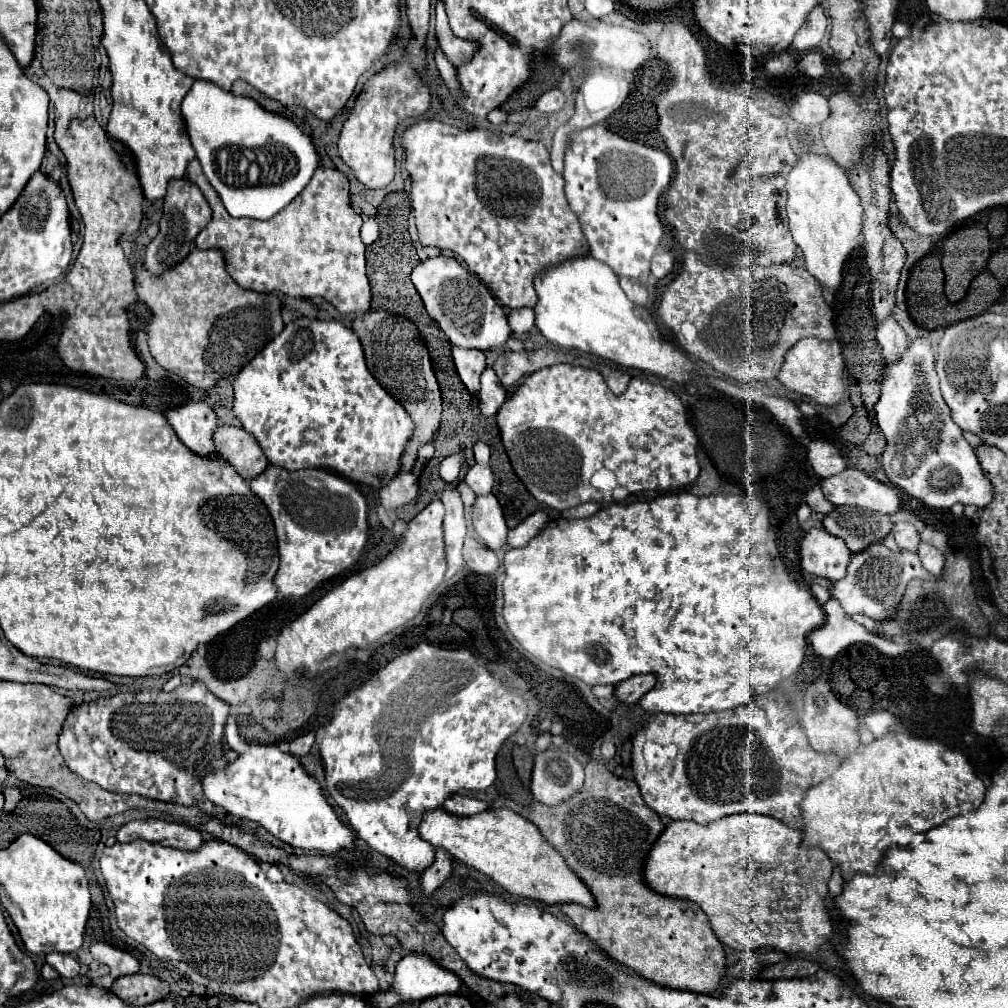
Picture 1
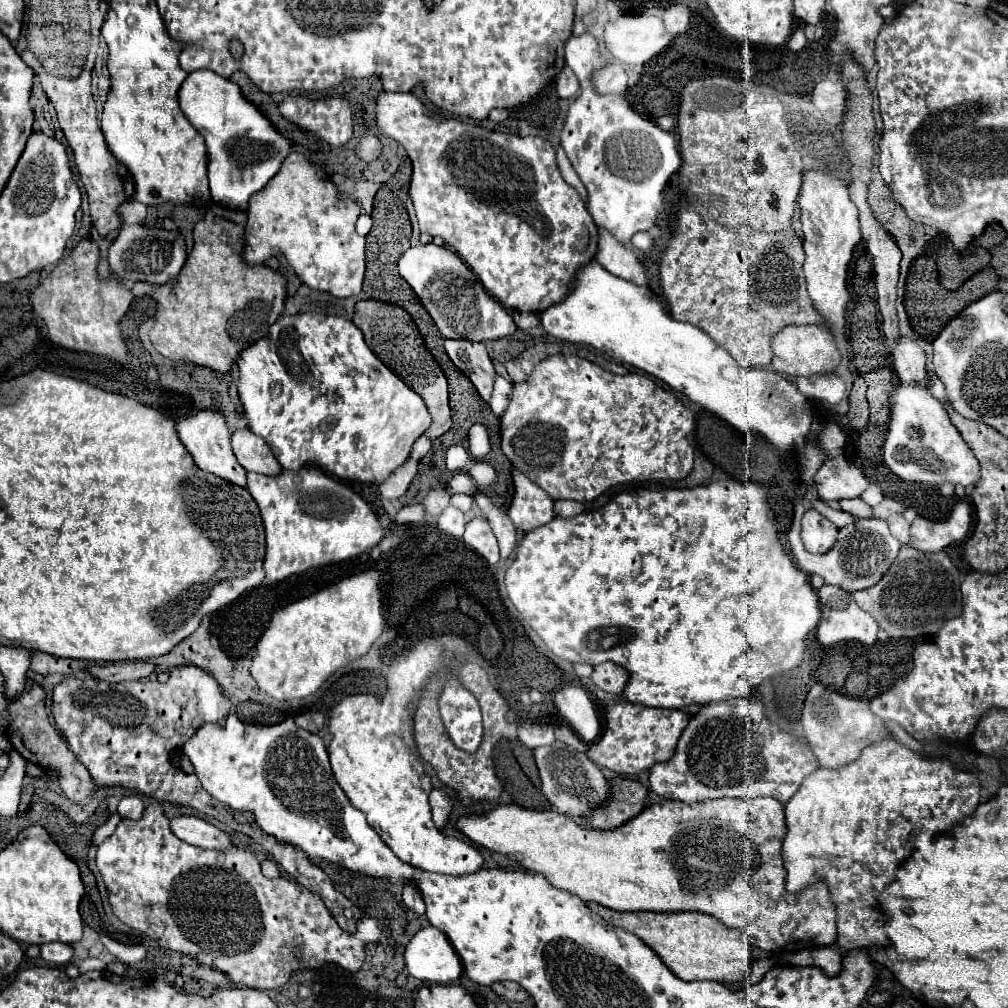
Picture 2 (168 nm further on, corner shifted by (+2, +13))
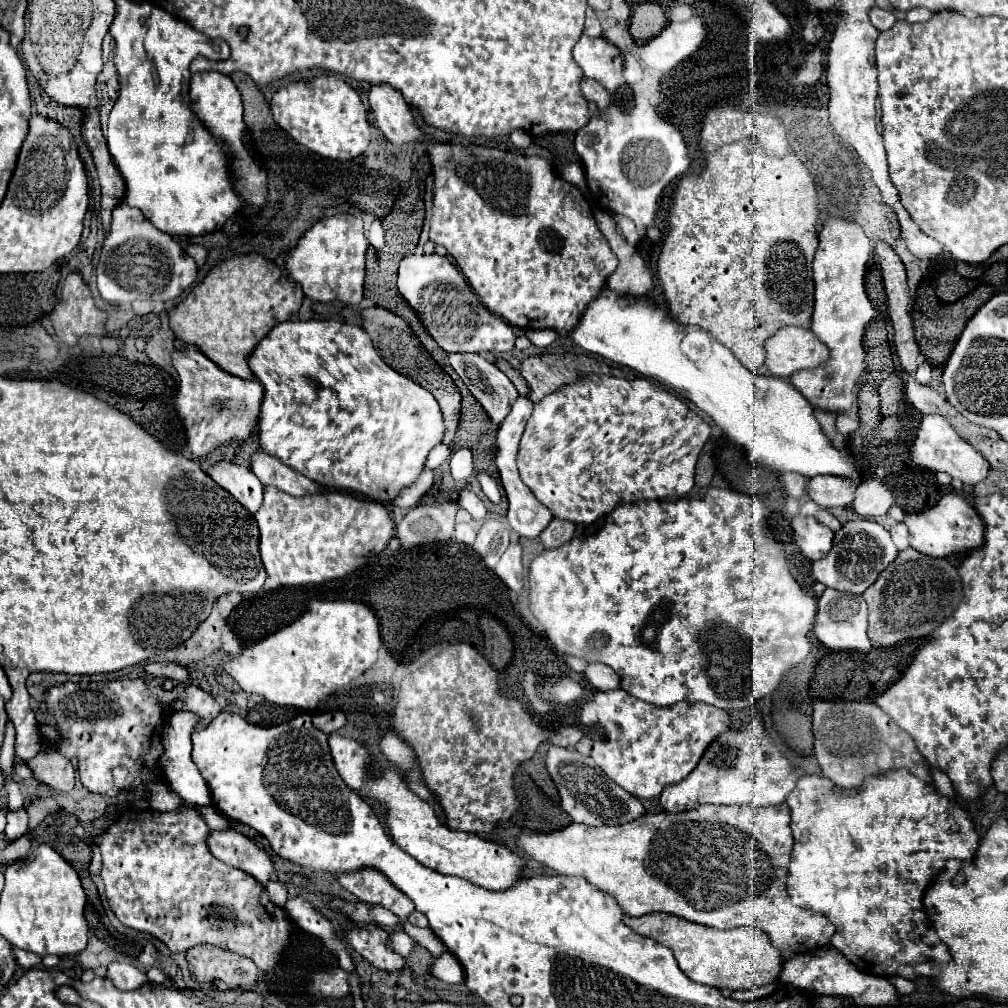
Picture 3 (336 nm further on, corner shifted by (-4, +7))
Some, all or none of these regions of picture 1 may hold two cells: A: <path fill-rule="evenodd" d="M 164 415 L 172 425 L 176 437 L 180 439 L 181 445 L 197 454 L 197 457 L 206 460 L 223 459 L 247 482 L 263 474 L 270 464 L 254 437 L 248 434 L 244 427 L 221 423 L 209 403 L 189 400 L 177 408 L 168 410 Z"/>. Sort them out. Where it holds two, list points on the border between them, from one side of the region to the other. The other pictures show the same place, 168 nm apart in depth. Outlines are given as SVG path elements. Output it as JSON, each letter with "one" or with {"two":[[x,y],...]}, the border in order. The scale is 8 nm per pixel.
{"A":{"two":[[221,423],[214,433],[214,445],[221,458]]}}

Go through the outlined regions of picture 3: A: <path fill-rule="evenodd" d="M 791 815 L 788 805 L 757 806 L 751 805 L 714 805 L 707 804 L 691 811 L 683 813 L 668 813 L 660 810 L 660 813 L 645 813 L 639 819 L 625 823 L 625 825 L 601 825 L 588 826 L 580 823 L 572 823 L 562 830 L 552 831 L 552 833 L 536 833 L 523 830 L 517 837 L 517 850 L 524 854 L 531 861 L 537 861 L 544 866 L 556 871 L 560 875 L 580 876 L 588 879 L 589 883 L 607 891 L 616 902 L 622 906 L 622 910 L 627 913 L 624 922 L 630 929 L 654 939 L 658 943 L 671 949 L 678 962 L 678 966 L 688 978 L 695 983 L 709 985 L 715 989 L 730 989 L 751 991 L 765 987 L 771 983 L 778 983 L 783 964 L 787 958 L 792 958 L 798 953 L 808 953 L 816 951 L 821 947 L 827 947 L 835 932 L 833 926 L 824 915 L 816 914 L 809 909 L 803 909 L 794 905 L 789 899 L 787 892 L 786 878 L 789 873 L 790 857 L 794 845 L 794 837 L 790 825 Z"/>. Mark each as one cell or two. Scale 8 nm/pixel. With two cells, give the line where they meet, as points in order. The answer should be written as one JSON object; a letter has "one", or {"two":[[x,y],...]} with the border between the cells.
{"A":{"two":[[627,916],[664,911],[721,929],[744,925],[756,926],[786,958]]}}

